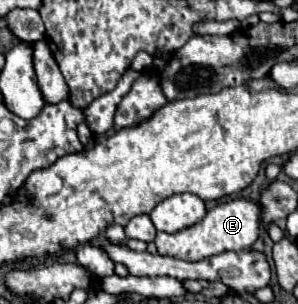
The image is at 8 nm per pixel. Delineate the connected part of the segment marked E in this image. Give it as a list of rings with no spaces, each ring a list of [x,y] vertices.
[[[232,199],[226,203],[214,205],[202,221],[198,221],[192,227],[186,227],[178,233],[158,233],[156,235],[156,247],[160,255],[170,255],[176,259],[186,259],[186,261],[198,261],[206,259],[216,253],[224,251],[240,251],[240,249],[250,249],[254,241],[260,235],[260,217],[262,217],[262,205],[252,199]]]

